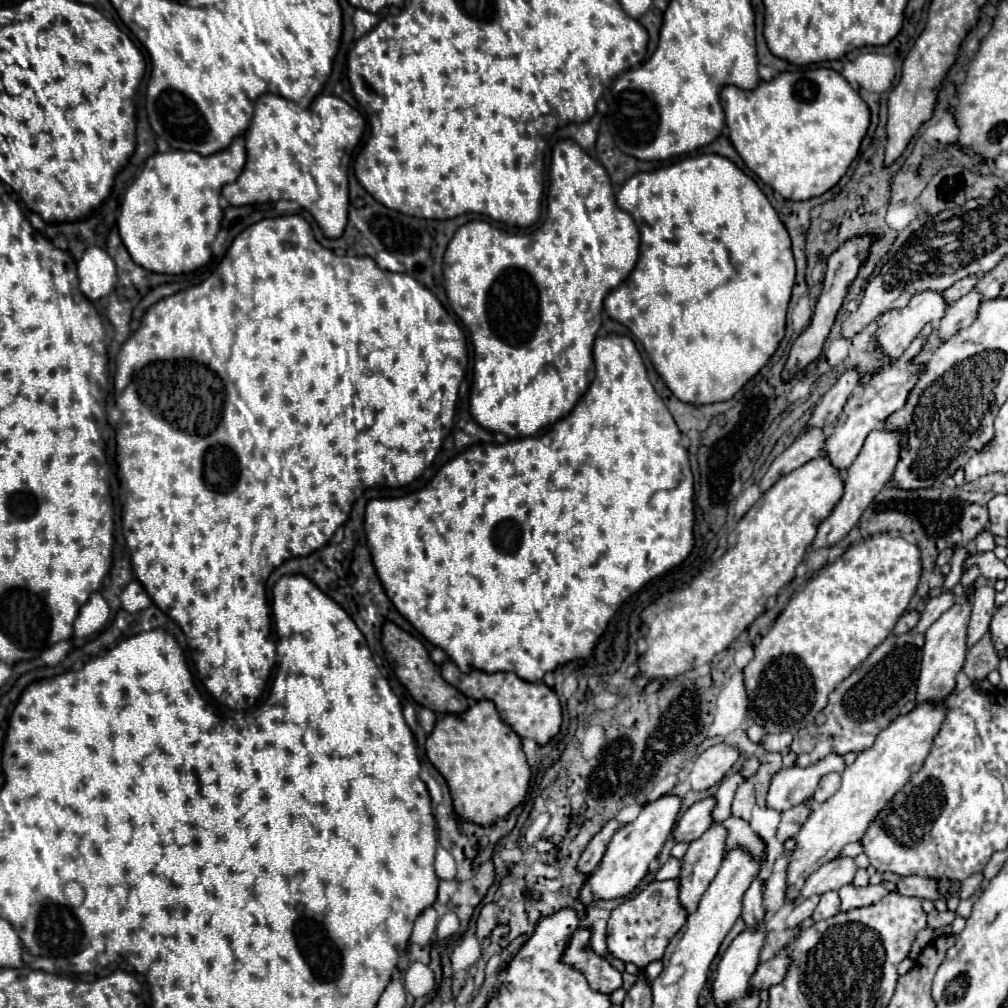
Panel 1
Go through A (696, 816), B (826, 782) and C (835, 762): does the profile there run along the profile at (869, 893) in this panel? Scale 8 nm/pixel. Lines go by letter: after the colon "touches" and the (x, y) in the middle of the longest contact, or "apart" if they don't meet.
A: apart
B: apart
C: apart

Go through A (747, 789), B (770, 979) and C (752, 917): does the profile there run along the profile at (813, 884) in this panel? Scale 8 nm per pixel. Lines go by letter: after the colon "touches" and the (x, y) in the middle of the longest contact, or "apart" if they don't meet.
A: apart
B: apart
C: apart

